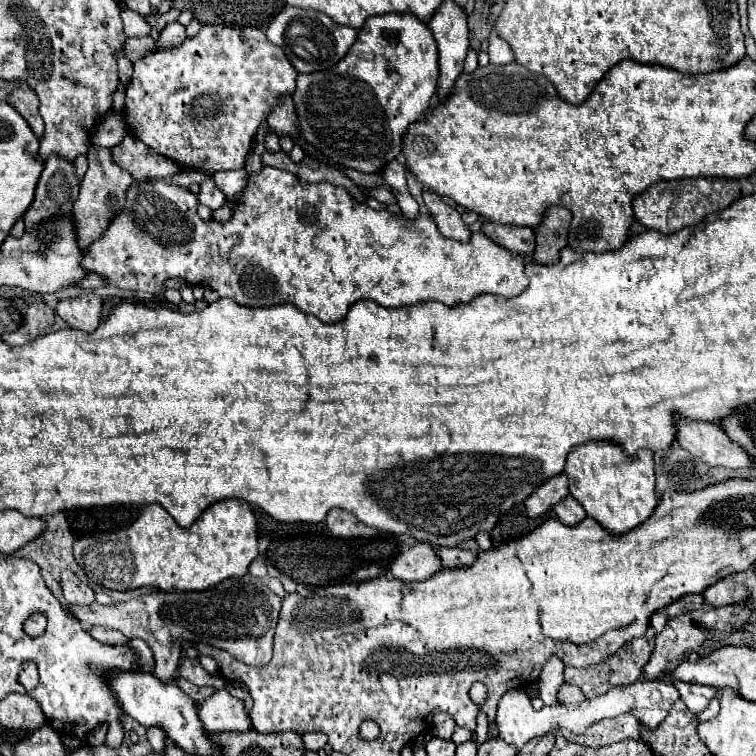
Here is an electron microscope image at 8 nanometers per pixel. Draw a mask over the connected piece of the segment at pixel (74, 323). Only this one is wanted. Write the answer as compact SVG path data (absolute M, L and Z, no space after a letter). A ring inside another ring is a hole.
M86 292L82 296L62 300L56 308L56 314L76 330L94 332L102 316L102 298L92 292Z

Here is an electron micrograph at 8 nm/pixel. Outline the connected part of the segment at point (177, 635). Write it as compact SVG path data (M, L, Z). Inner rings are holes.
M244 574L242 578L226 578L218 586L202 592L150 592L146 596L102 606L70 604L68 614L84 626L106 626L120 630L128 640L142 638L154 652L154 676L170 682L178 666L178 654L186 642L206 642L230 652L248 666L266 666L272 658L272 636L278 622L282 598L278 598L262 578ZM158 630L168 630L168 640L158 640Z

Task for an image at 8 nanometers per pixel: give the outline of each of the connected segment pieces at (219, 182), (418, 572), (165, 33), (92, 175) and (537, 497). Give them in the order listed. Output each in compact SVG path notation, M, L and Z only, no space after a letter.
M224 170L224 172L216 172L212 178L214 178L216 186L224 192L228 202L236 202L246 186L248 174L246 174L246 170Z
M416 544L396 556L390 564L390 572L394 578L404 582L428 580L440 570L440 562L436 562L436 548L430 544Z
M170 22L170 24L166 24L166 28L160 32L158 40L160 45L157 45L156 42L156 47L158 49L176 47L180 46L184 40L186 40L184 26L182 26L180 22Z
M90 148L88 150L88 172L82 180L80 196L72 210L72 220L76 226L76 242L82 252L86 252L90 244L106 232L112 218L122 212L126 204L126 192L132 186L132 182L134 182L132 174L124 172L120 166L114 164L110 156L110 148Z
M566 474L554 476L546 484L542 484L532 496L526 498L526 502L524 502L526 504L526 514L530 518L542 516L552 506L556 506L560 500L564 500L566 496L568 496L568 478L566 478Z

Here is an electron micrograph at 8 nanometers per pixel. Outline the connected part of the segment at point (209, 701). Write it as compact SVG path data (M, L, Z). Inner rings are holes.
M226 688L218 690L214 696L206 698L204 704L200 704L200 720L204 720L204 728L208 728L208 732L212 734L218 734L218 732L248 732L252 730L252 720L244 708L244 702L230 696Z

